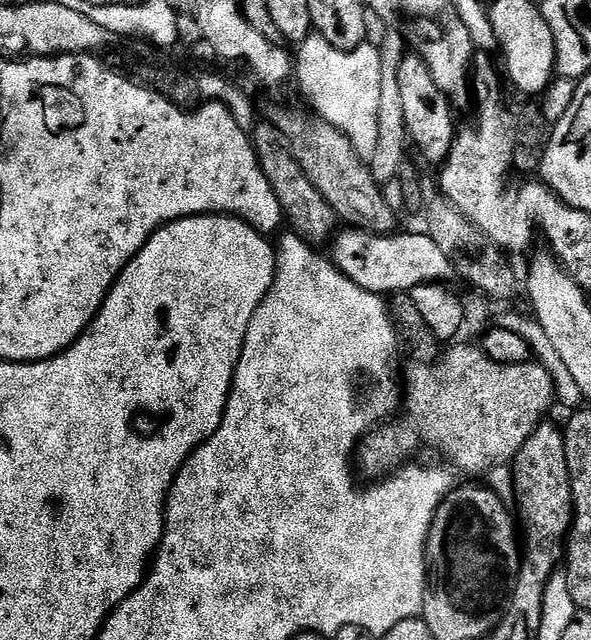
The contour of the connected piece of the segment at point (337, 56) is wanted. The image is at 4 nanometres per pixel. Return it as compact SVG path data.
M318 33L306 36L304 42L298 46L298 53L294 58L294 76L306 99L315 109L314 114L331 124L350 141L354 154L362 162L368 163L377 146L378 141L378 111L381 93L381 61L378 46L371 46L370 42L359 45L355 51L343 52L332 47L325 38Z

